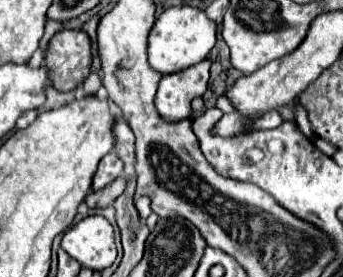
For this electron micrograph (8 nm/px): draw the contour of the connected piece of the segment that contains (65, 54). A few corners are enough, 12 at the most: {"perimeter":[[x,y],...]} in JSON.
{"perimeter":[[82,29],[50,39],[44,67],[58,91],[88,77],[90,39]]}

